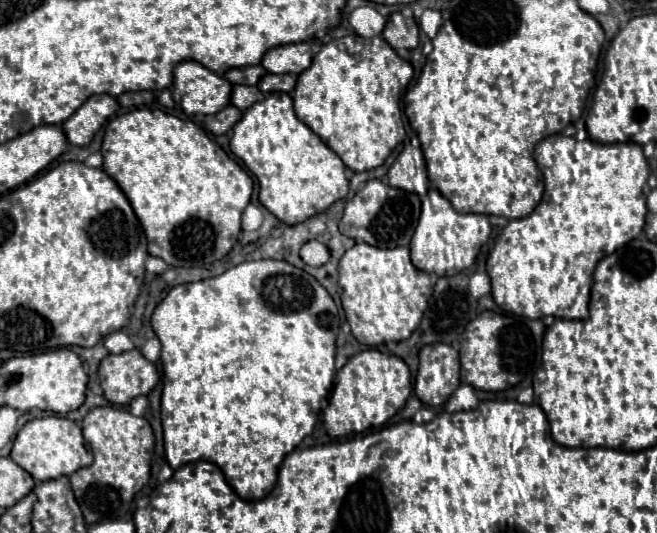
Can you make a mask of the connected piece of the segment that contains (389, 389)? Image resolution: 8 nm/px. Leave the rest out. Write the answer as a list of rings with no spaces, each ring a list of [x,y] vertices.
[[[376,349],[362,351],[348,359],[348,363],[338,371],[326,409],[324,427],[330,437],[346,437],[352,433],[362,433],[374,427],[382,427],[388,419],[404,407],[408,395],[412,393],[410,369],[396,355],[384,355]]]

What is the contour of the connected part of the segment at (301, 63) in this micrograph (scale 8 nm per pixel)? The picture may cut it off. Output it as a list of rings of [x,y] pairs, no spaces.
[[[292,43],[292,45],[280,45],[270,49],[262,65],[268,73],[292,73],[300,75],[304,69],[308,69],[312,63],[312,49],[308,43]]]

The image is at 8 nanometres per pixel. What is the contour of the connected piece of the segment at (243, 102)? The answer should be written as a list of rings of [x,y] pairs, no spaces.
[[[234,85],[232,89],[232,105],[238,107],[240,111],[246,111],[250,105],[262,101],[264,95],[258,87],[250,87],[250,85]]]

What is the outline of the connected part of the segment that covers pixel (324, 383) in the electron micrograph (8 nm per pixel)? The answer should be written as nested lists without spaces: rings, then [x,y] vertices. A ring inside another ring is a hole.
[[[276,259],[244,261],[218,277],[170,289],[152,315],[152,329],[162,341],[162,427],[170,467],[210,461],[222,469],[228,485],[244,501],[268,497],[284,457],[312,433],[314,407],[320,407],[322,397],[332,389],[336,315],[332,297],[312,275]]]

